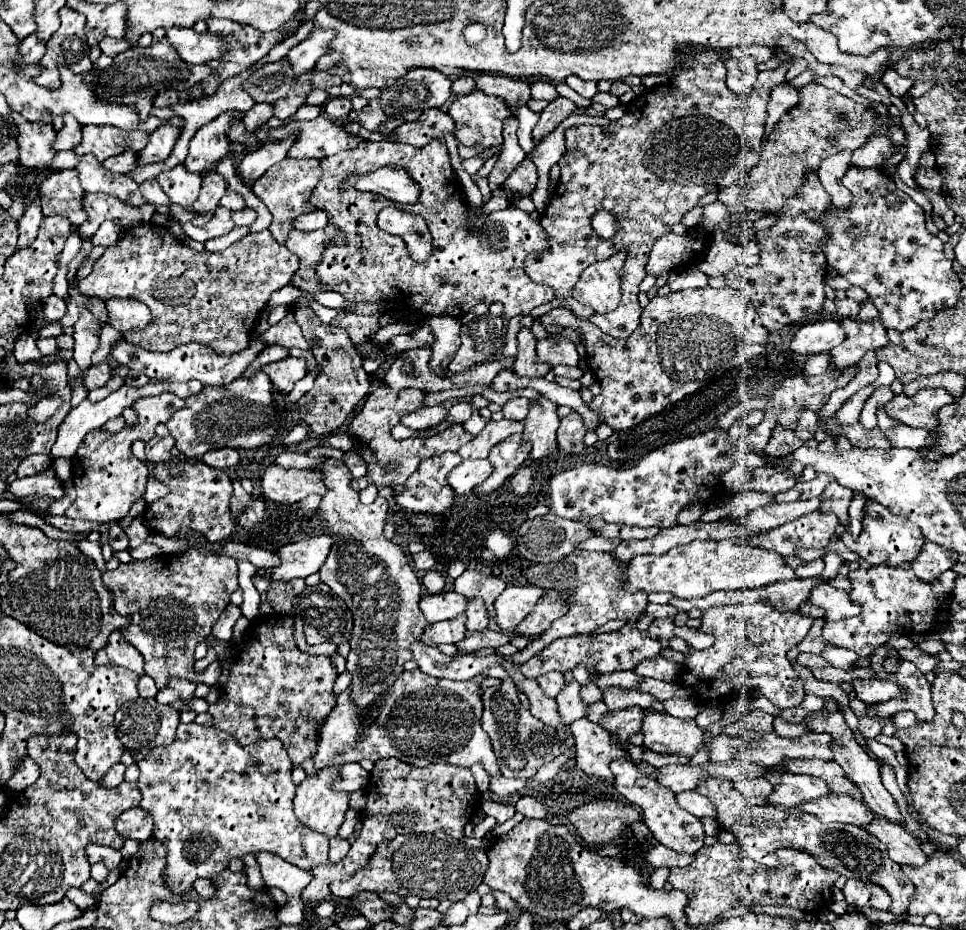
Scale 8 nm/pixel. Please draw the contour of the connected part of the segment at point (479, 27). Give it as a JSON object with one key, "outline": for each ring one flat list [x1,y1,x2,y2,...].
{"outline":[[472,21,472,23,468,23,468,25,464,27,464,37,466,37,466,41,468,41,470,45,482,41,482,39,486,37,486,33,488,33,488,27,486,27,484,23,478,23,478,21]]}

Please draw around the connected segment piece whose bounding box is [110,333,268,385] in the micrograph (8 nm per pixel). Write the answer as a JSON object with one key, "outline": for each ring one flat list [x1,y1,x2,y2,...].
{"outline":[[254,333,250,337,250,345,240,351,240,353,232,353,228,357,220,357,218,353,214,353,212,349,208,349,206,345,200,345,200,343,188,343,188,345,180,345,168,353,154,353,154,351,146,351,146,349,140,349,140,347,134,347,126,341,118,341,110,355,120,363,120,365,128,365,132,371,138,371,144,373,149,379,158,379,158,381,190,381,190,379,196,379,204,385,228,385,232,383,234,379,238,379,244,369,256,359,256,355,266,347,268,343,264,343,260,339,258,333]]}

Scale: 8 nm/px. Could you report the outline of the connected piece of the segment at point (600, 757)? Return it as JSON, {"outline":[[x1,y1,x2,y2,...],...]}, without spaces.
{"outline":[[578,719,572,725,572,735,576,739,576,765,580,771,594,779,614,783,614,775,610,771,610,763,618,757,628,757,638,765,624,749,620,749,600,725,590,723,588,719]]}

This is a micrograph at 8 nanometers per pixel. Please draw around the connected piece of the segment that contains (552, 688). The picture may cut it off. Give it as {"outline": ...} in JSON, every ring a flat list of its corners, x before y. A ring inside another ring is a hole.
{"outline":[[548,673,548,675,540,675,538,677,538,685,542,687,542,691,548,695,548,697,556,697,564,685,564,675,562,673]]}

